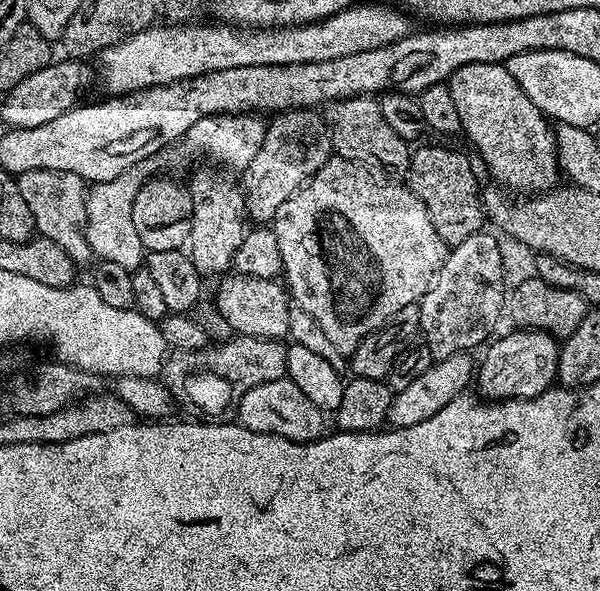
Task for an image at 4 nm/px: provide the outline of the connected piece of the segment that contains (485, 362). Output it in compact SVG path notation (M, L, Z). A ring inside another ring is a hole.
M512 329L509 335L495 339L483 348L484 356L478 359L474 371L475 390L485 400L533 399L556 383L560 343L553 335L547 331Z

